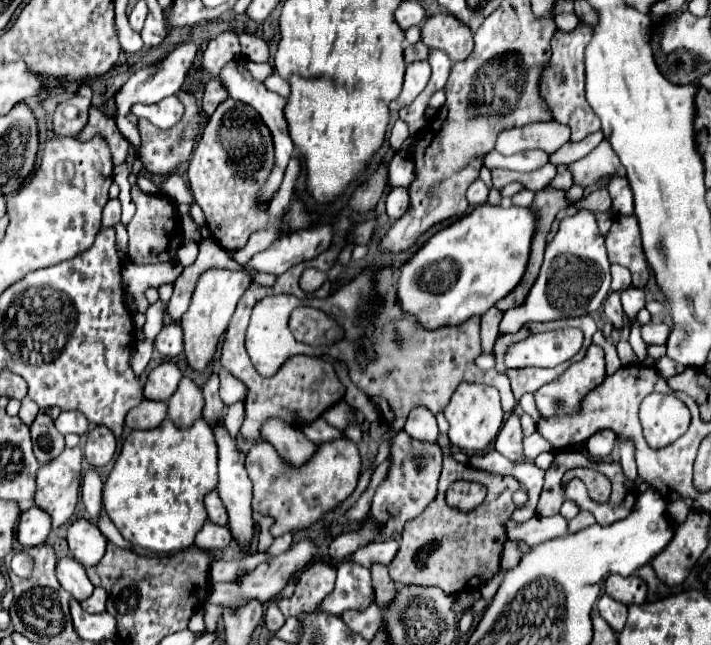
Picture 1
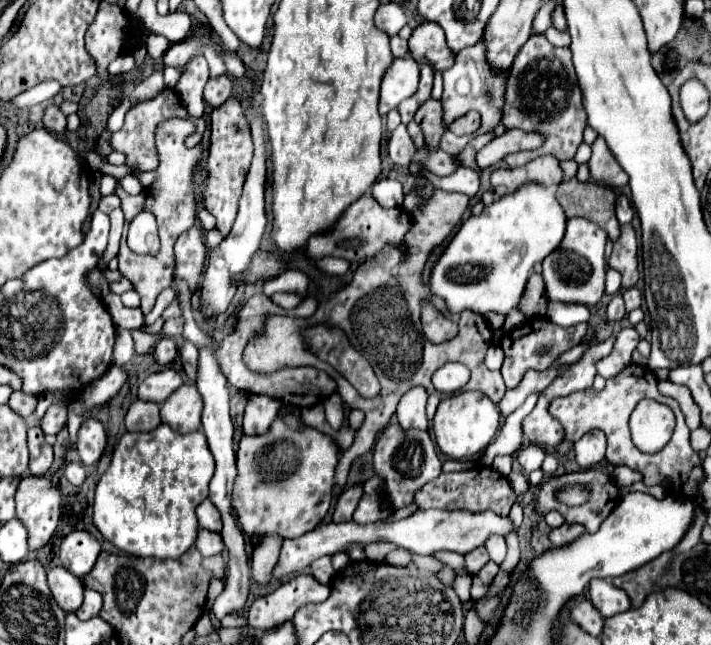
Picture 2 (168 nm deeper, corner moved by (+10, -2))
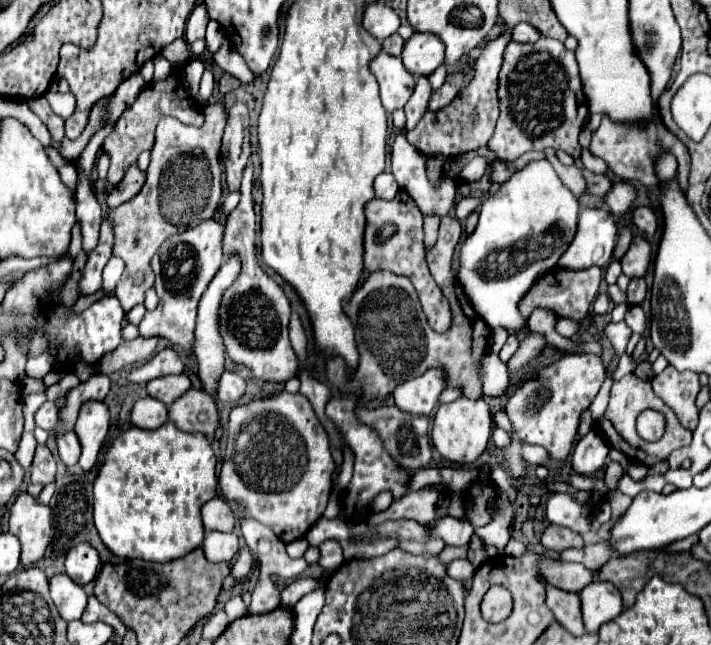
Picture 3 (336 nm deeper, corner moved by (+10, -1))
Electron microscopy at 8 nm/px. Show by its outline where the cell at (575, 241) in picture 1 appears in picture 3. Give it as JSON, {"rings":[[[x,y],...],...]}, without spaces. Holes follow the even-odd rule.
{"rings":[[[583,208],[577,220],[577,232],[567,252],[559,258],[557,268],[587,270],[591,266],[605,268],[613,256],[617,240],[617,222],[607,210]]]}

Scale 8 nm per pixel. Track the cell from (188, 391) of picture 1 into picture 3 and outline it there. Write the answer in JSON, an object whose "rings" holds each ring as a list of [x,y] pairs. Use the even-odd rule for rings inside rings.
{"rings":[[[187,390],[169,406],[169,420],[183,432],[201,432],[205,436],[215,432],[217,404],[203,390]]]}

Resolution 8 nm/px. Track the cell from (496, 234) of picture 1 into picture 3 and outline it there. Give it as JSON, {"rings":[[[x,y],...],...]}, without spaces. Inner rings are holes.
{"rings":[[[547,160],[531,162],[523,170],[515,172],[493,196],[487,196],[481,204],[479,224],[477,228],[465,238],[461,252],[459,252],[459,266],[457,266],[457,280],[471,300],[475,312],[491,326],[503,326],[509,334],[515,334],[525,328],[525,316],[519,310],[519,302],[533,286],[537,274],[555,266],[557,258],[567,250],[573,234],[577,230],[577,214],[579,202],[577,198],[563,186],[555,170],[549,166]]]}

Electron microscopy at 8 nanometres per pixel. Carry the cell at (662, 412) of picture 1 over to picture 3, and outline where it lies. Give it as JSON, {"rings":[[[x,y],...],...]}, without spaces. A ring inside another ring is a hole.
{"rings":[[[643,410],[637,418],[637,434],[647,440],[655,442],[665,434],[665,416],[659,410]]]}

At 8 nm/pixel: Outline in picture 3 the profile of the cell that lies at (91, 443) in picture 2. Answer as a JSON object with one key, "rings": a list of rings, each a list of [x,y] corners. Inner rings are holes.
{"rings":[[[89,400],[81,406],[77,424],[75,424],[75,434],[81,442],[81,458],[79,466],[83,472],[89,472],[99,456],[99,450],[103,446],[103,440],[109,430],[109,412],[103,402]]]}

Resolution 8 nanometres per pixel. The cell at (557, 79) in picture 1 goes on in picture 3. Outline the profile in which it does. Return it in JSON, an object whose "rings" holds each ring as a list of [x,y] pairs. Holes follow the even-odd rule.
{"rings":[[[539,38],[535,44],[521,44],[511,42],[505,50],[505,60],[499,74],[499,104],[501,104],[501,116],[495,128],[493,138],[489,140],[489,148],[495,150],[497,158],[503,162],[513,162],[521,154],[531,150],[545,150],[555,148],[563,150],[573,158],[581,156],[581,146],[577,142],[579,132],[585,126],[587,120],[587,106],[581,104],[575,94],[575,88],[581,88],[581,78],[575,62],[575,54],[563,46],[563,42],[553,38]]]}

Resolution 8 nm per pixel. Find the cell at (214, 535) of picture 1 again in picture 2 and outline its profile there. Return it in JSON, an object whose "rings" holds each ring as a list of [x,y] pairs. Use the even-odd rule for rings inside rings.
{"rings":[[[201,529],[195,547],[201,551],[201,555],[211,557],[211,555],[219,555],[225,549],[225,543],[219,533],[213,533],[209,529]]]}

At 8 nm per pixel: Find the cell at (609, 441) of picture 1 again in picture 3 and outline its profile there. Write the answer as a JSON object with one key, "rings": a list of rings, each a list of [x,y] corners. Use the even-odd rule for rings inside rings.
{"rings":[[[591,430],[575,446],[573,460],[571,460],[573,470],[577,474],[589,476],[603,468],[603,464],[607,462],[607,454],[609,454],[609,442],[605,434],[601,434],[599,430]]]}

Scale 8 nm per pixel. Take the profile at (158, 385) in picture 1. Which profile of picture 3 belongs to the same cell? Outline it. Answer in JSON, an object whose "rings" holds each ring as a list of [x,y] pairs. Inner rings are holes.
{"rings":[[[177,374],[177,376],[161,376],[151,382],[147,382],[147,394],[151,398],[161,400],[163,404],[173,404],[181,394],[185,394],[191,388],[191,382],[187,374]]]}

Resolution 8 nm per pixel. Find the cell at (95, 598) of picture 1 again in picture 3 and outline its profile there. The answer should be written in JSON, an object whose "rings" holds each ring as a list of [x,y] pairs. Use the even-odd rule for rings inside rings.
{"rings":[[[91,596],[89,602],[87,602],[87,608],[81,616],[81,622],[85,622],[85,624],[93,624],[93,622],[115,624],[115,622],[119,622],[119,618],[107,606],[103,606],[95,596]]]}

